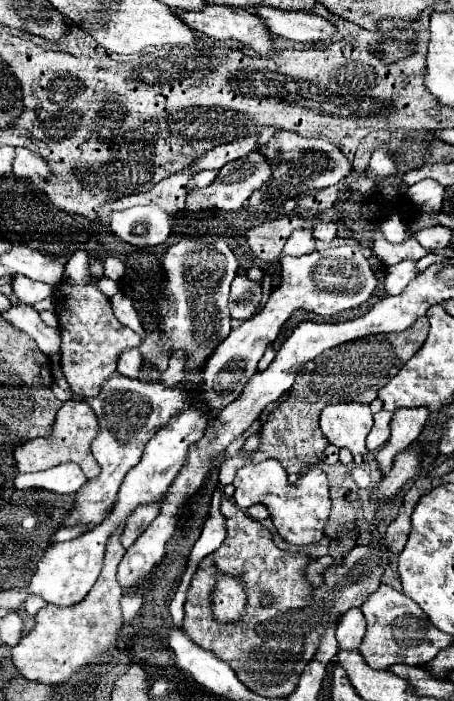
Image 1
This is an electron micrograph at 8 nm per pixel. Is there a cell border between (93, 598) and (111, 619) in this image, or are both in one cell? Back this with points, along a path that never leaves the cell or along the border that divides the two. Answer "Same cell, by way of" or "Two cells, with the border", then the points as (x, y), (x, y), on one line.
Same cell, by way of (97, 614)

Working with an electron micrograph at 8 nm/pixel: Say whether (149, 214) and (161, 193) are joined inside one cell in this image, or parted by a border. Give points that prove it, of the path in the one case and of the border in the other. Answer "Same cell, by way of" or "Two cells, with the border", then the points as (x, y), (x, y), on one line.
Two cells, with the border (111, 216), (114, 212), (125, 210), (137, 205), (152, 204), (162, 207), (165, 211), (168, 211), (169, 213), (172, 213), (175, 216)

